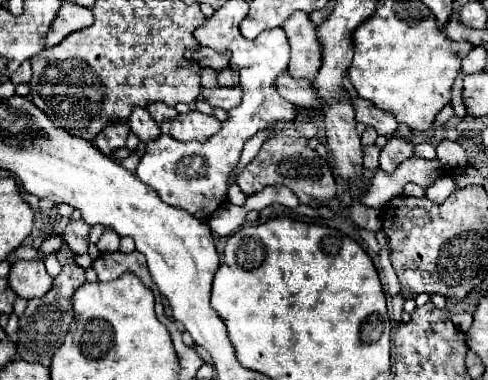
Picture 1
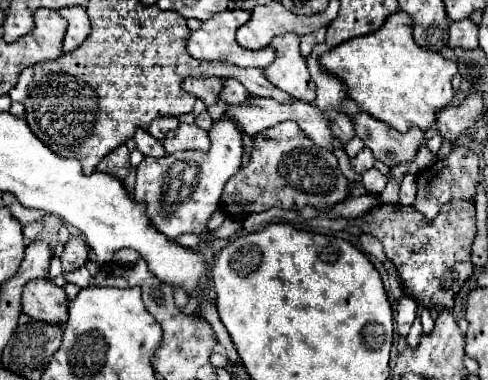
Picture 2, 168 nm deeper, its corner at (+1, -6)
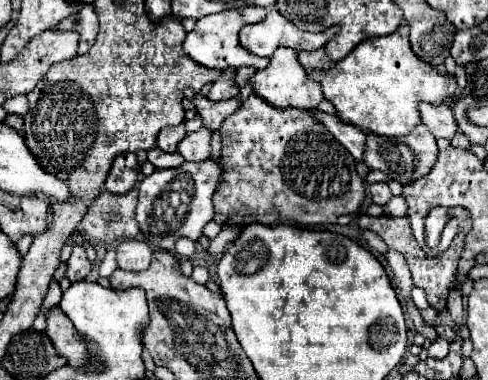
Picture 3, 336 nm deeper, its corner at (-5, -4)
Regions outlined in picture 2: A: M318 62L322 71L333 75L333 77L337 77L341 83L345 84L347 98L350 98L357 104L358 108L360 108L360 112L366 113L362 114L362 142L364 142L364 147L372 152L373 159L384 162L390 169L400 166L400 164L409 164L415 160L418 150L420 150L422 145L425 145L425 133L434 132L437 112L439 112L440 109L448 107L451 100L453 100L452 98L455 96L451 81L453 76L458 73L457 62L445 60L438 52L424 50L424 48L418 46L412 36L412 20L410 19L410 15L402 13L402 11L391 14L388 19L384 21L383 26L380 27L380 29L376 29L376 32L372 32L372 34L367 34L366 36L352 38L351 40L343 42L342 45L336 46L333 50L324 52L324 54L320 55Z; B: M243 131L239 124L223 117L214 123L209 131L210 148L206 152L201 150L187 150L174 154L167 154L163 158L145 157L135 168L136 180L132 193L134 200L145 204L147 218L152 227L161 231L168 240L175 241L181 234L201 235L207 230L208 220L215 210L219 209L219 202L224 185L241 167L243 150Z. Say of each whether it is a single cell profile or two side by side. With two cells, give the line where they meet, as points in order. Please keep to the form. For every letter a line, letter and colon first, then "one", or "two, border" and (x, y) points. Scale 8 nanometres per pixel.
A: two, border (366, 114), (384, 121), (401, 132), (406, 131), (410, 127), (417, 126), (424, 133)
B: one

